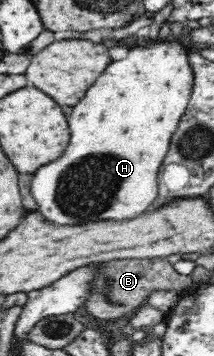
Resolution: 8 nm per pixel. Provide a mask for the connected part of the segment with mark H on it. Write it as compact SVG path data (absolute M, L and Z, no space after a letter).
M169 37L165 40L157 39L155 41L150 40L149 45L139 47L129 47L127 49L127 55L121 61L113 61L99 77L99 81L95 81L95 85L91 85L91 89L87 91L87 95L81 99L81 103L77 103L73 107L73 113L69 115L69 127L71 127L71 143L69 147L65 149L65 153L49 163L49 165L43 165L37 173L33 173L33 177L30 183L30 192L34 197L38 205L38 212L43 215L47 221L51 221L51 224L56 225L84 225L92 223L93 221L101 221L101 219L133 219L137 215L141 215L143 211L150 209L153 205L153 201L158 196L158 175L162 168L163 160L169 149L169 141L173 137L173 133L177 129L179 119L186 113L188 109L188 103L190 102L190 95L194 86L194 73L190 64L190 55L185 48L185 42L179 41L174 37Z

